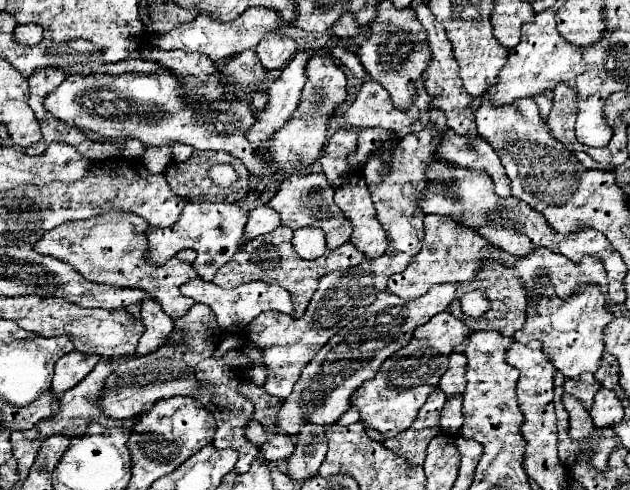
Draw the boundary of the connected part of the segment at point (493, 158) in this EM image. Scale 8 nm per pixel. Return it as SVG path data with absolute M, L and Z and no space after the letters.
M446 132L438 148L438 154L450 164L488 172L496 186L496 194L504 198L510 196L510 178L504 172L498 150L494 150L490 142L486 142L486 138L482 136L464 138L454 132Z

